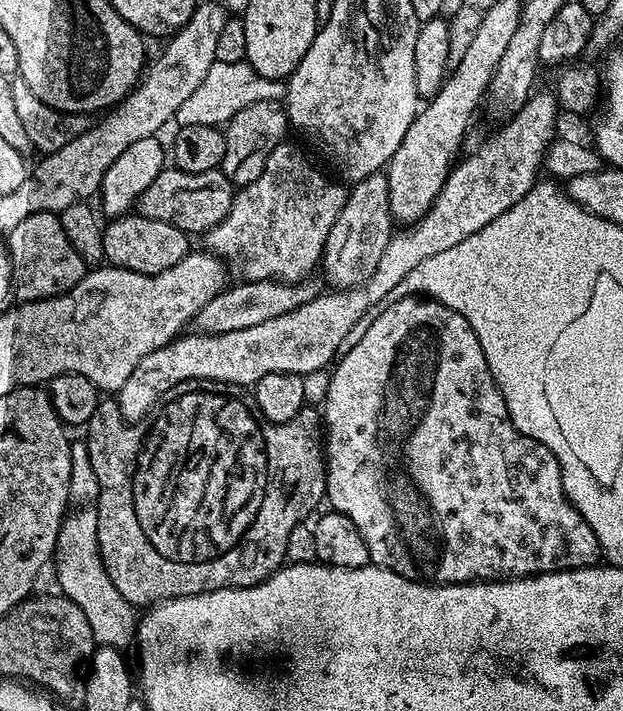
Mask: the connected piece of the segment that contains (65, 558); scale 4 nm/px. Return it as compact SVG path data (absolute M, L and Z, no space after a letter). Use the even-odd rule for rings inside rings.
M93 505L73 509L61 524L56 548L53 552L52 567L61 595L74 602L85 614L90 624L92 637L103 647L128 649L135 641L138 614L128 604L109 580L109 574L97 546L98 516ZM136 612L136 613L135 613Z

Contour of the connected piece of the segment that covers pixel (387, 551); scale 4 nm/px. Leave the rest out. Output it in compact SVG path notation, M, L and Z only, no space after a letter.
M421 295L393 299L385 303L375 315L367 321L368 329L355 337L356 345L352 349L349 347L335 361L322 407L322 424L326 429L326 494L333 502L335 511L346 514L346 518L358 526L358 534L362 534L362 542L366 542L369 561L375 567L390 570L407 580L429 584L517 580L543 572L593 567L601 551L598 538L586 518L564 493L558 458L542 442L523 436L514 426L506 410L506 402L490 374L490 366L486 366L486 354L482 354L478 334L470 330L470 322L466 322L462 314L450 310L450 306Z

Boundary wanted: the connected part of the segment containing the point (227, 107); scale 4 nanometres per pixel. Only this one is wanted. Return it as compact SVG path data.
M247 61L242 63L214 62L208 73L202 78L202 83L186 101L182 102L176 111L174 120L179 127L194 125L225 125L230 118L246 106L255 102L281 101L286 94L285 83L281 80L264 78L249 66Z

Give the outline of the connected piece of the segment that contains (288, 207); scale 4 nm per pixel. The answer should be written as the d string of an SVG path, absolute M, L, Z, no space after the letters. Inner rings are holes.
M282 142L273 150L262 175L233 195L226 218L206 233L207 247L221 260L240 260L244 280L309 279L321 263L330 226L348 197L343 183L327 180L288 143Z

